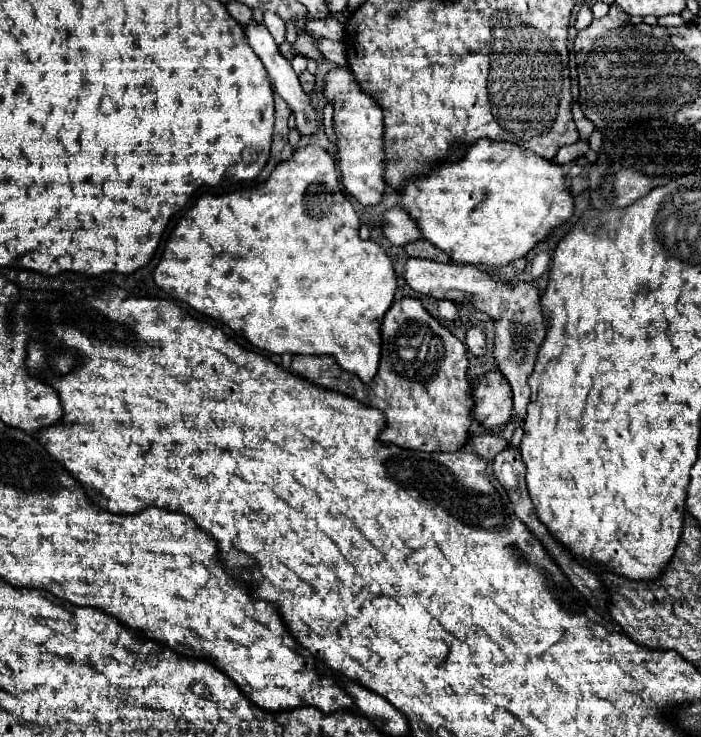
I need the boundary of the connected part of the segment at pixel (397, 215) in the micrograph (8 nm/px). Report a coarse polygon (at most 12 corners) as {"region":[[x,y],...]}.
{"region":[[401,207],[387,211],[383,233],[393,245],[423,239]]}

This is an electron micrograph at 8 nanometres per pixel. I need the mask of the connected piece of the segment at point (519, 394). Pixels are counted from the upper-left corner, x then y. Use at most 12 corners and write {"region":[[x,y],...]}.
{"region":[[405,263],[417,293],[495,323],[493,359],[525,419],[547,325],[541,291],[475,265]]}

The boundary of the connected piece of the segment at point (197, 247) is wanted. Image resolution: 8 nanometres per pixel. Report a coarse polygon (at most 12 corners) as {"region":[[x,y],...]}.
{"region":[[335,157],[203,195],[153,273],[369,383],[397,275]]}

